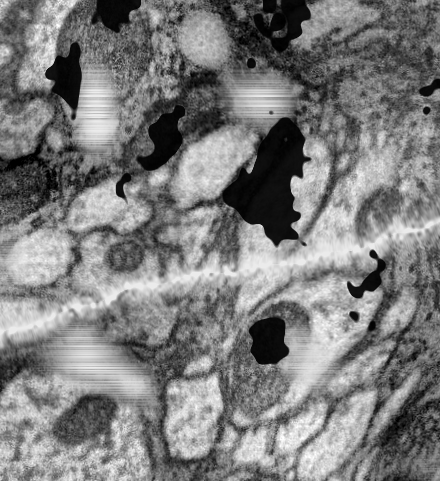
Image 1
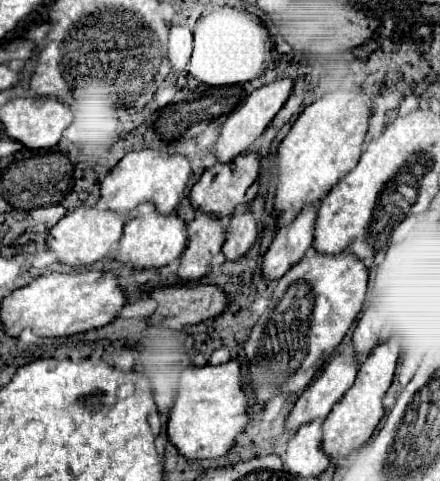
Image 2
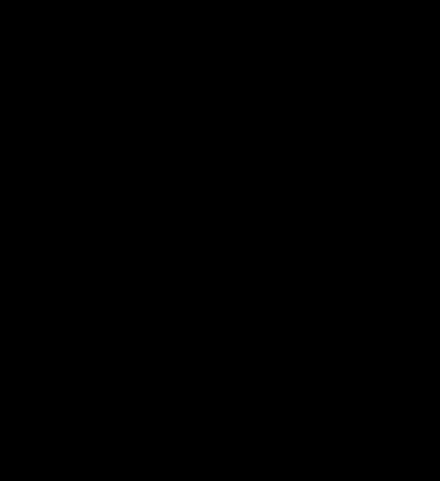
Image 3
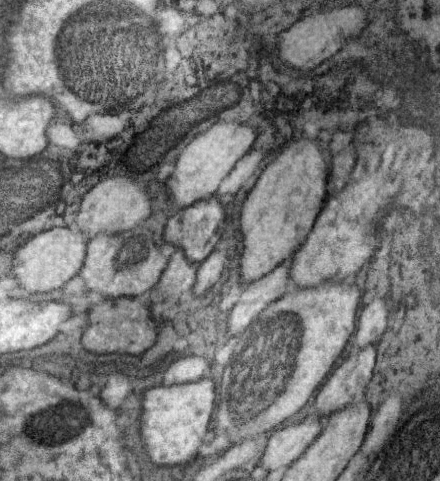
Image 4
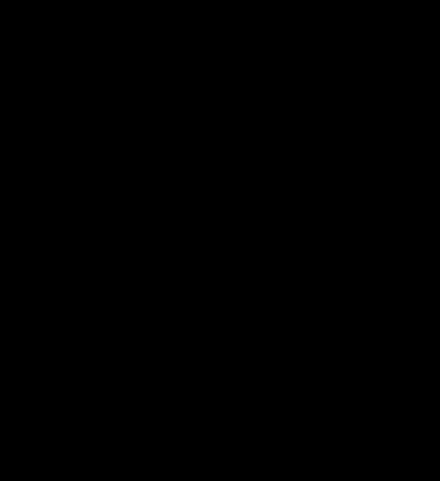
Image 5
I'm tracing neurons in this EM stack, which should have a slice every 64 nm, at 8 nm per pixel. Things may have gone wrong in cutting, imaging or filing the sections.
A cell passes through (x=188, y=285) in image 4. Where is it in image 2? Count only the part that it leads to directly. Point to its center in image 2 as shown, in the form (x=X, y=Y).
(x=206, y=235)

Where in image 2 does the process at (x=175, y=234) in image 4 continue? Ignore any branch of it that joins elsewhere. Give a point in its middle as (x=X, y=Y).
(x=222, y=189)

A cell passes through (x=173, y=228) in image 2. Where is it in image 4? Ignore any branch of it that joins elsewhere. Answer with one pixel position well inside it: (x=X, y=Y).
(x=119, y=266)

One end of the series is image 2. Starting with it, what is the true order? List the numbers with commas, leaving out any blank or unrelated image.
2, 1, 4

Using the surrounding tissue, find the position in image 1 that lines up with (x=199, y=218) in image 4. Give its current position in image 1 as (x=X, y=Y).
(x=188, y=232)

